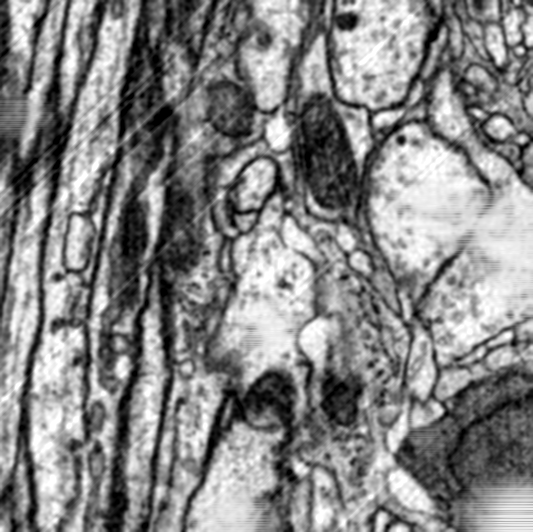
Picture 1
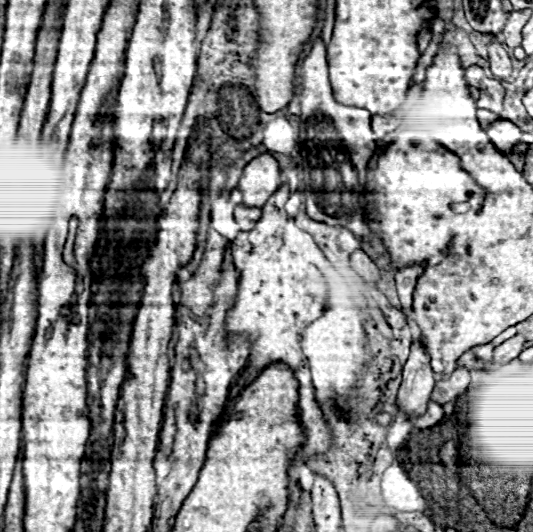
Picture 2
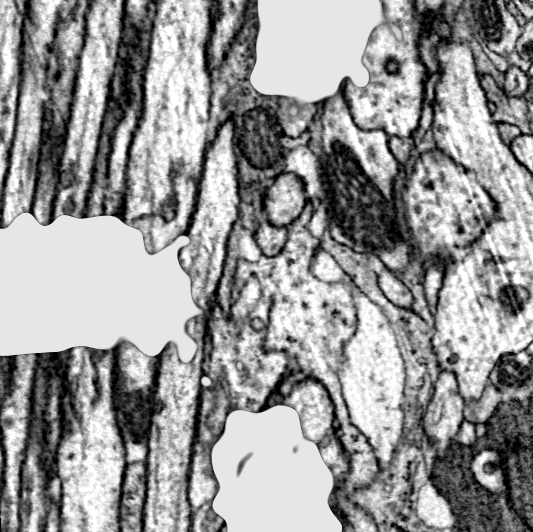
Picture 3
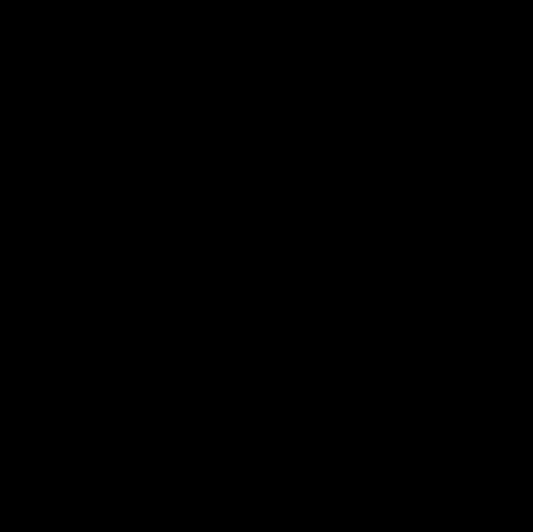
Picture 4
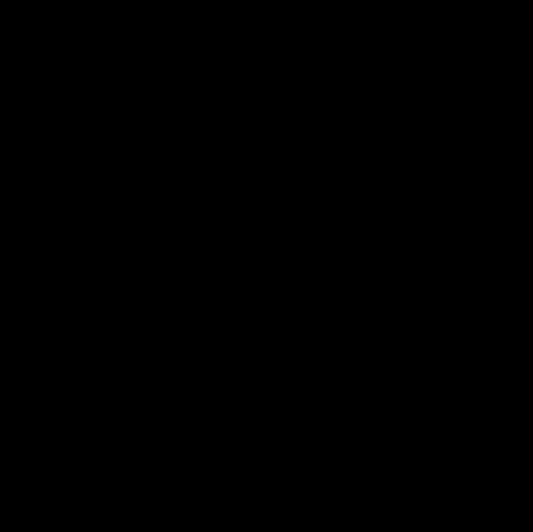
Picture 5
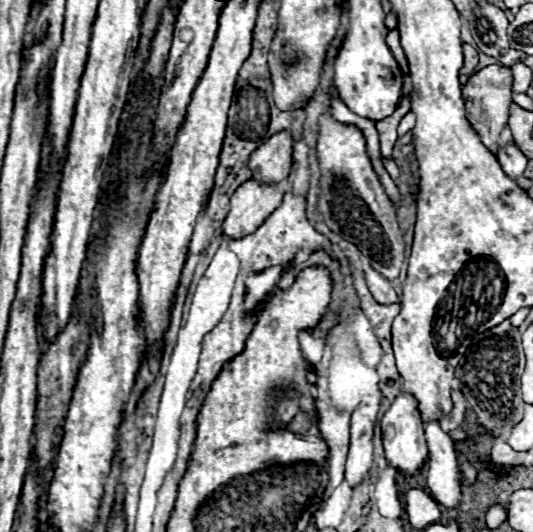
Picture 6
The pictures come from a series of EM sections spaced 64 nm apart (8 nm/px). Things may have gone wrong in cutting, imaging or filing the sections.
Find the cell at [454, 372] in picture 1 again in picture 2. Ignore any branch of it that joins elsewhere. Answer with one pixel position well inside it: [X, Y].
[447, 389]

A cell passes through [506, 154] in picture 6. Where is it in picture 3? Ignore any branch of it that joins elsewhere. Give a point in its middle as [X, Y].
[528, 150]

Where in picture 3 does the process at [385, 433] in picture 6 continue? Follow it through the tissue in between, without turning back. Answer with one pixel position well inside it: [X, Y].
[446, 413]

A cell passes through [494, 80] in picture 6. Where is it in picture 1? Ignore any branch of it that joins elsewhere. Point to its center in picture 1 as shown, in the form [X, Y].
[494, 35]

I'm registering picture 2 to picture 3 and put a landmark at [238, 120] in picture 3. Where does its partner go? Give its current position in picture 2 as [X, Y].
[221, 93]

